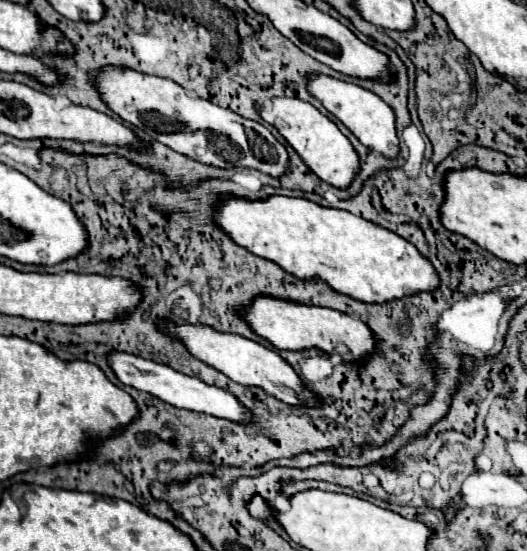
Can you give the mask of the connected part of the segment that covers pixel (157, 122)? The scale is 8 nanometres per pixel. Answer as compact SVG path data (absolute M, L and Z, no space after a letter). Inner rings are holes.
M104 69L98 77L98 89L104 101L108 101L108 107L124 121L138 129L146 129L152 139L194 161L220 169L256 169L276 179L290 171L286 147L262 123L244 119L200 97L190 97L174 81L132 69Z

